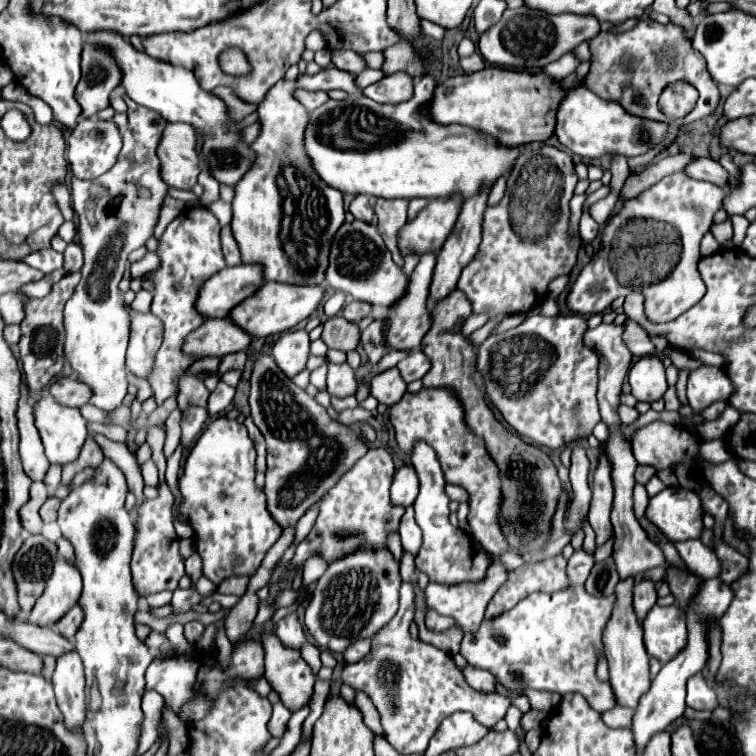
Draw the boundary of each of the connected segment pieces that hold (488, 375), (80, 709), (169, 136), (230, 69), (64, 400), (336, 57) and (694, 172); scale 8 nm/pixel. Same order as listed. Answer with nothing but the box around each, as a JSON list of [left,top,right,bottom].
[[476,314,600,450],[52,652,86,732],[158,122,200,190],[220,48,250,76],[50,376,92,408],[332,50,366,74],[686,158,730,190]]

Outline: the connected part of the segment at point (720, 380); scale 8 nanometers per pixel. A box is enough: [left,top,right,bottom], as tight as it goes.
[688,366,732,414]

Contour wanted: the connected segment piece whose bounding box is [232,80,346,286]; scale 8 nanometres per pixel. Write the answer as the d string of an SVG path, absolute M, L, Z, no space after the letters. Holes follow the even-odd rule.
M280 80L258 104L262 132L252 144L258 158L234 188L236 196L232 202L232 232L240 246L242 262L262 266L264 280L276 280L294 286L326 286L324 270L328 268L330 246L338 228L344 224L346 212L342 206L342 192L324 184L304 154L302 136L308 124L308 112L292 96L294 88L296 82ZM286 166L292 166L294 172L306 180L306 186L302 188L306 192L298 194L296 208L290 218L284 212L284 198L276 184L276 178Z

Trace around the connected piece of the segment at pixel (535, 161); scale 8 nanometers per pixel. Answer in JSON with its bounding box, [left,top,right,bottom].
[458,144,582,320]

